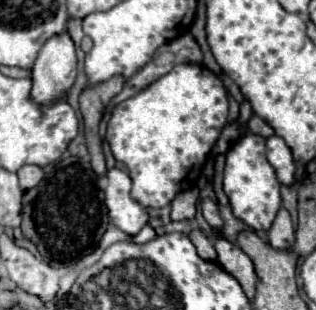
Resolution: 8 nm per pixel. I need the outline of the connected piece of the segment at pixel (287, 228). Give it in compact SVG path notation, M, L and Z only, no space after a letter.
M286 208L278 210L274 224L266 232L266 236L270 240L270 246L276 250L286 250L294 244L294 228L292 228L292 220L290 220L290 214Z

